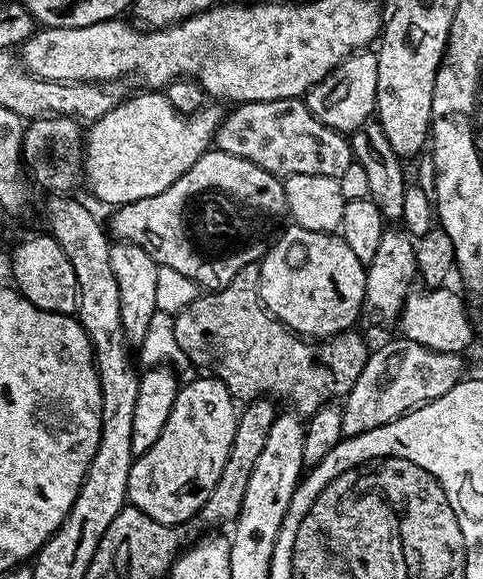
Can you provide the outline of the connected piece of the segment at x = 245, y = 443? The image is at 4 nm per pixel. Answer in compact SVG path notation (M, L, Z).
M267 396L253 398L248 406L239 411L234 432L234 444L230 444L230 456L226 460L226 468L218 480L218 484L210 492L206 504L200 509L199 521L220 522L223 518L235 520L240 517L242 500L246 496L246 484L250 484L250 472L254 472L254 464L258 464L258 456L262 456L262 448L266 444L266 436L270 436L270 424L274 424L278 408L273 399Z

